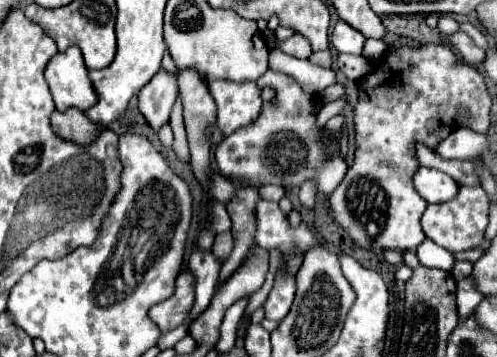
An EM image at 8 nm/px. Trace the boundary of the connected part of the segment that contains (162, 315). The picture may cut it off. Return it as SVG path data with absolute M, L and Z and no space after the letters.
M186 270L178 276L176 292L172 298L150 308L150 318L158 324L162 332L174 330L184 320L188 320L188 312L194 306L194 276Z

